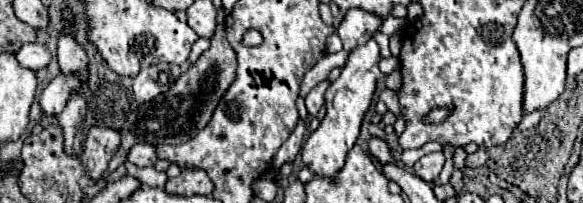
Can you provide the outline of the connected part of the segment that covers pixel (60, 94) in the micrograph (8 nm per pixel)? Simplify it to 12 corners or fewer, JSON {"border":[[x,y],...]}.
{"border":[[59,73],[41,95],[45,115],[61,113],[83,79]]}

